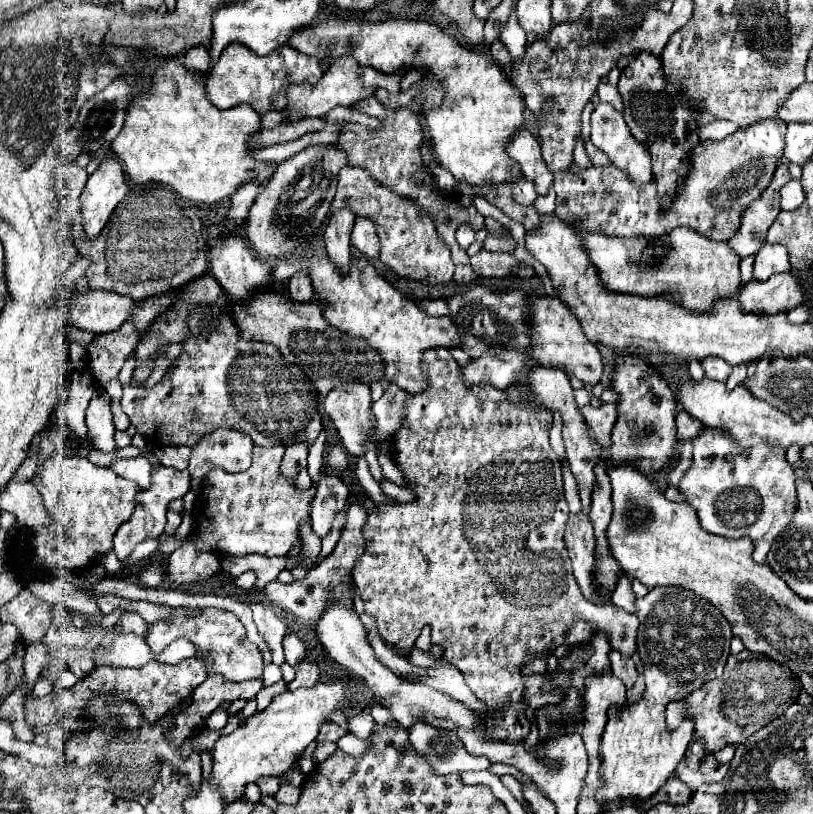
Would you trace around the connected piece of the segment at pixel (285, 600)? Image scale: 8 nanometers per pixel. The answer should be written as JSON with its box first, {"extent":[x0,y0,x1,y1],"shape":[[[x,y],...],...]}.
{"extent":[261,504,367,634],"shape":[[[353,504],[347,510],[347,528],[341,534],[341,540],[337,542],[335,550],[315,568],[309,570],[309,574],[303,580],[295,580],[291,584],[283,584],[279,580],[269,582],[261,594],[277,608],[283,608],[289,612],[297,622],[305,626],[307,632],[317,634],[317,622],[319,616],[327,610],[327,604],[343,604],[345,608],[353,608],[353,588],[351,588],[351,568],[357,564],[357,558],[363,554],[363,524],[367,522],[367,510],[361,504]]]}

